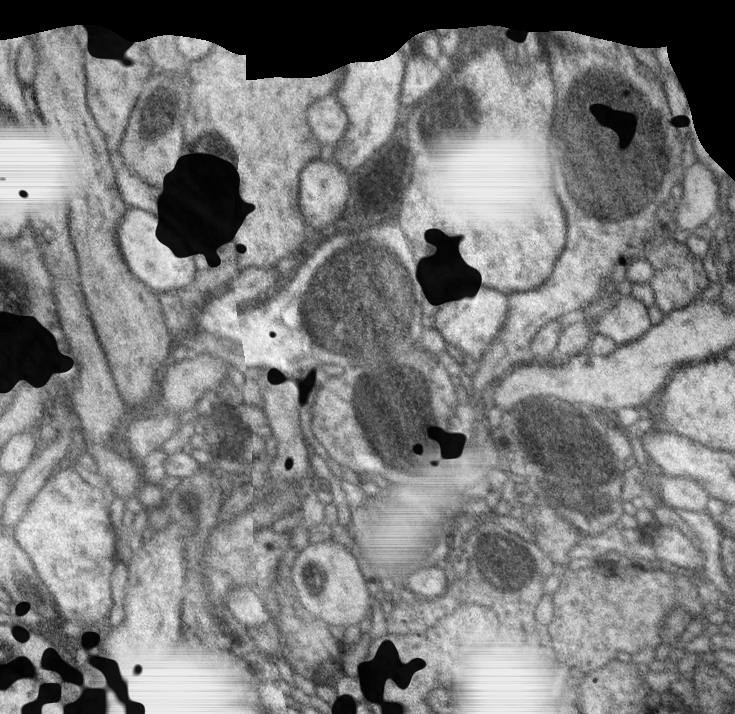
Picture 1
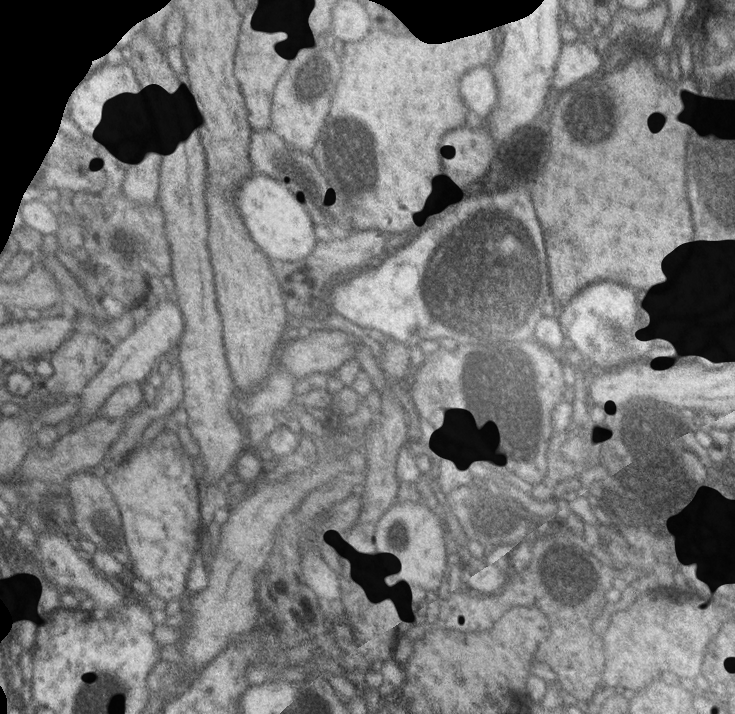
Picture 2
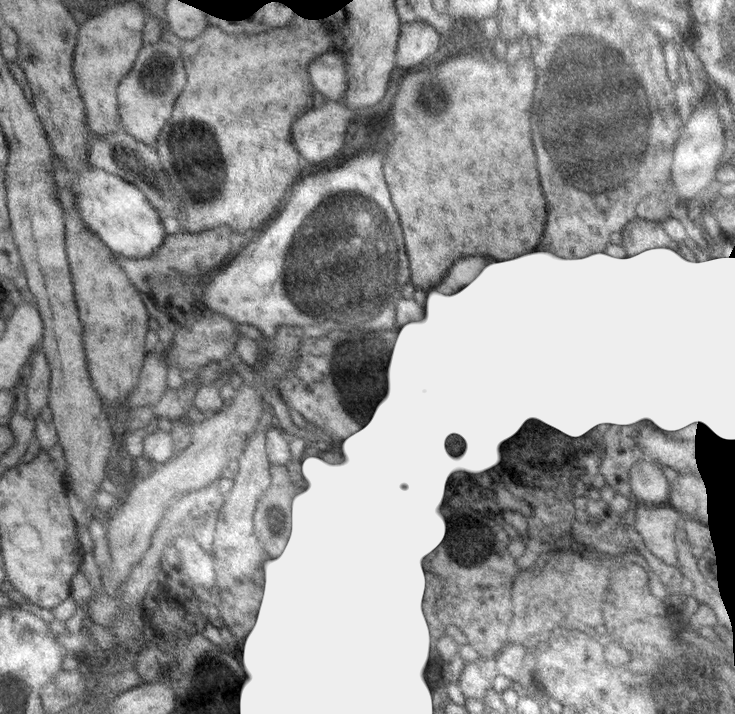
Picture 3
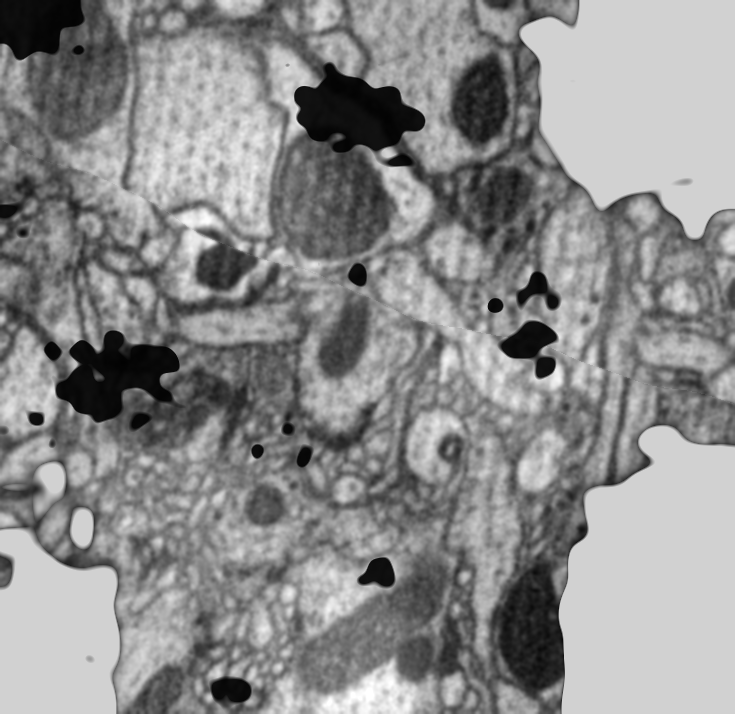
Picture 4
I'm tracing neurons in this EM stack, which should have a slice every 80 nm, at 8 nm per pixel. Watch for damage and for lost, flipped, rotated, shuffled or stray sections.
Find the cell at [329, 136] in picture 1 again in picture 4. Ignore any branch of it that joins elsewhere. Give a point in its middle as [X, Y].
[320, 12]

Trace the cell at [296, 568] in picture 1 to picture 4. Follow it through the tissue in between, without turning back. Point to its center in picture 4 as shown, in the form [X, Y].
[437, 442]

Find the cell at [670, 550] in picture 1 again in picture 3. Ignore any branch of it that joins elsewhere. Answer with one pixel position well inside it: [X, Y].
[655, 526]

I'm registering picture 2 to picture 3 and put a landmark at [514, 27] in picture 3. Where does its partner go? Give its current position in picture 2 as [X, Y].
[674, 56]

